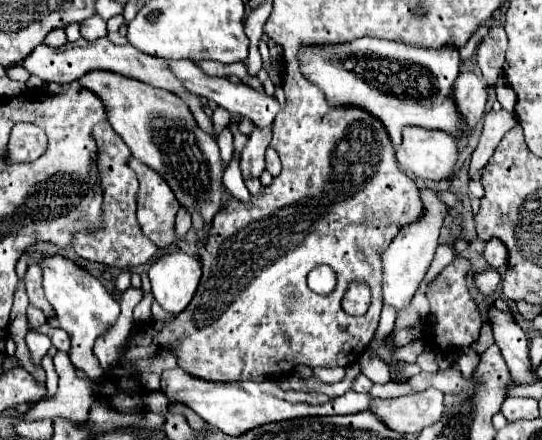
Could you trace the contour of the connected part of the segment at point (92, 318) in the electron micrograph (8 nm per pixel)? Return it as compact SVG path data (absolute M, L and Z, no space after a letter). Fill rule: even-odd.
M45 256L41 262L43 268L43 288L49 304L55 308L59 328L65 330L73 340L73 354L71 362L73 366L81 370L89 370L89 376L93 380L99 378L99 362L93 356L93 344L99 336L107 334L113 322L117 322L121 308L117 300L111 296L111 292L87 270L77 266L73 260L63 256Z

